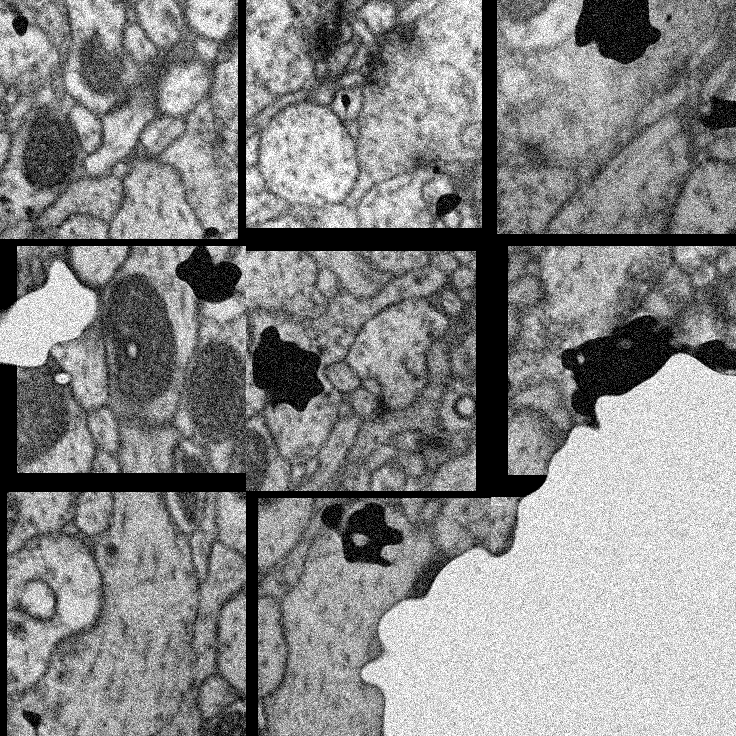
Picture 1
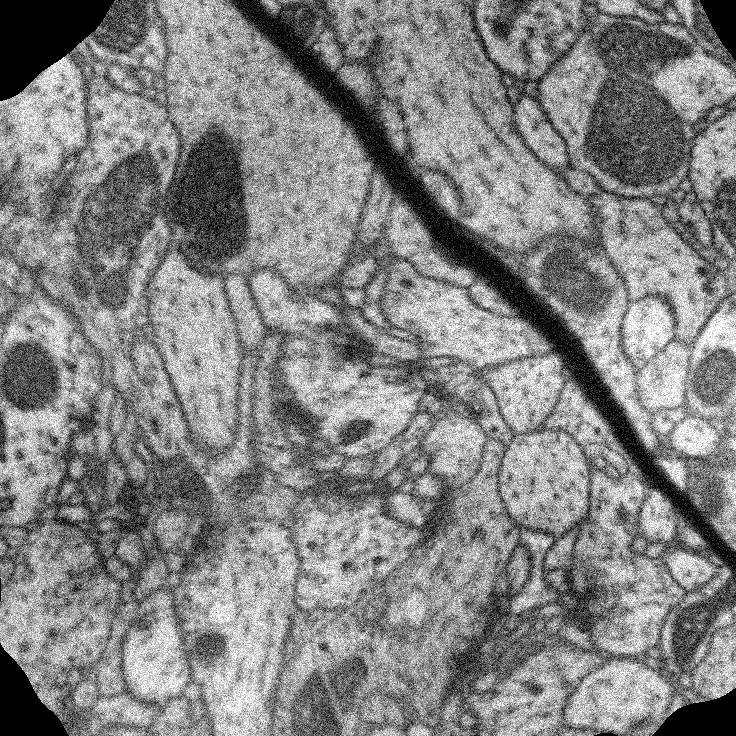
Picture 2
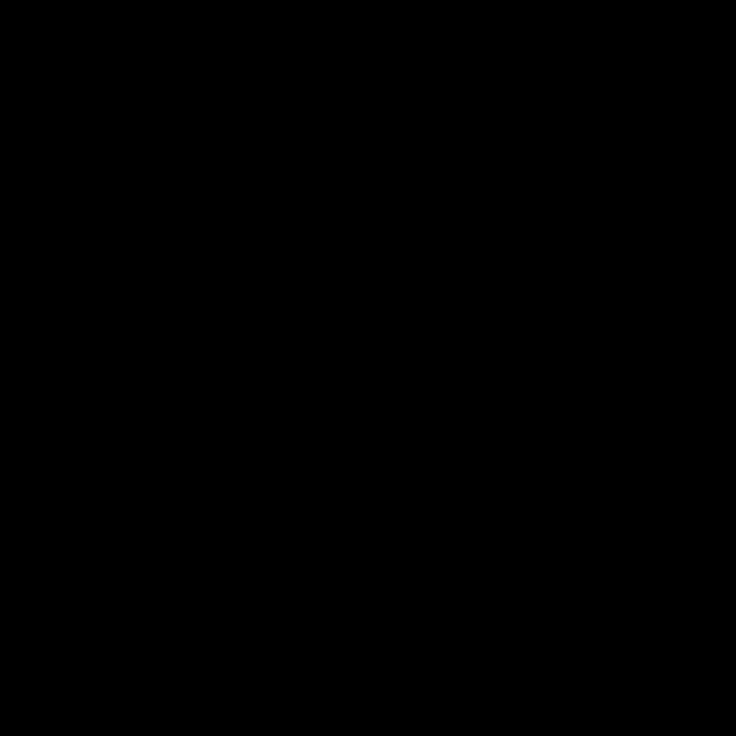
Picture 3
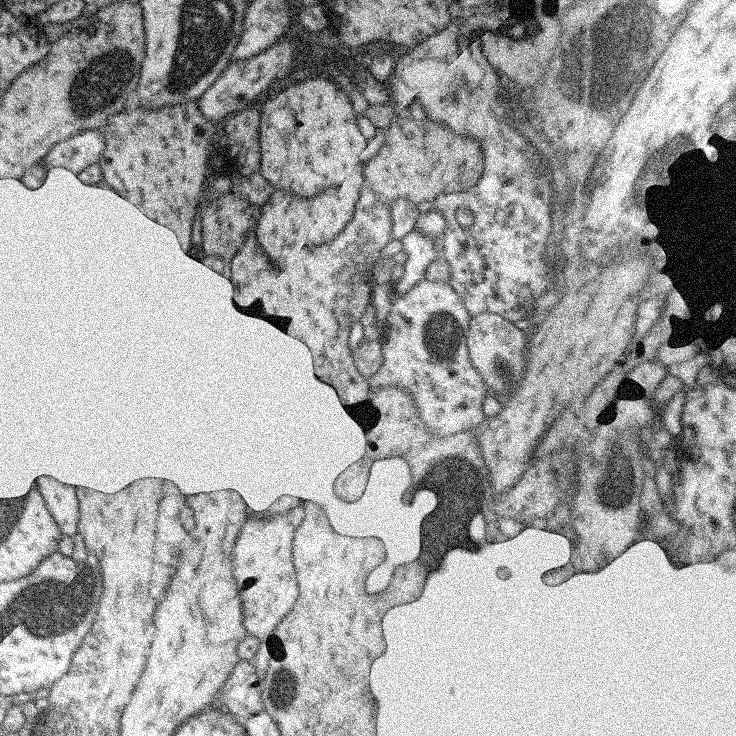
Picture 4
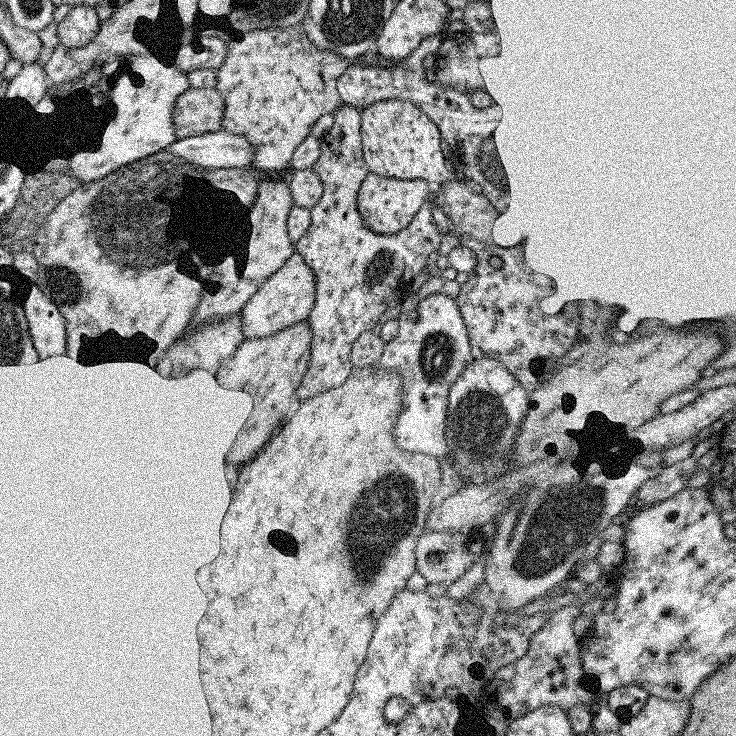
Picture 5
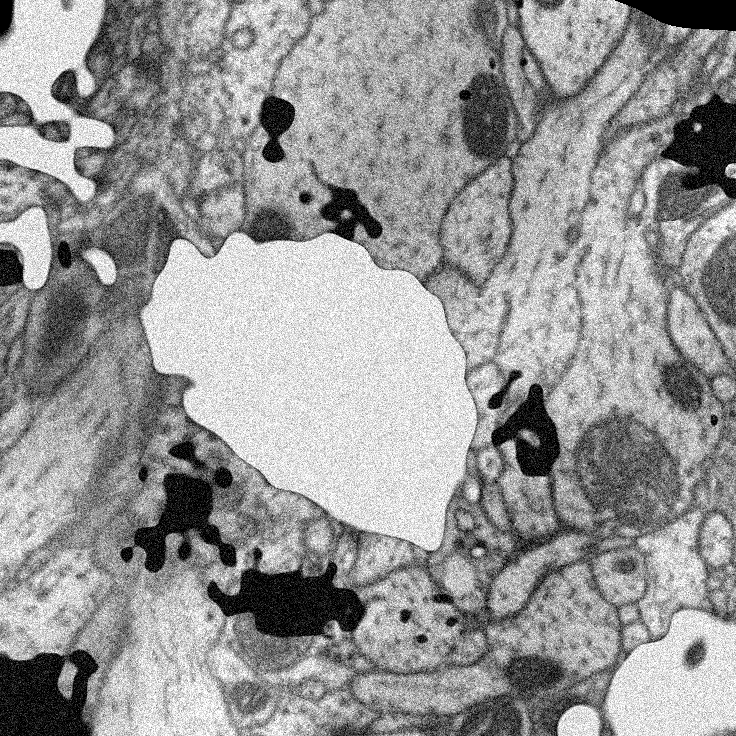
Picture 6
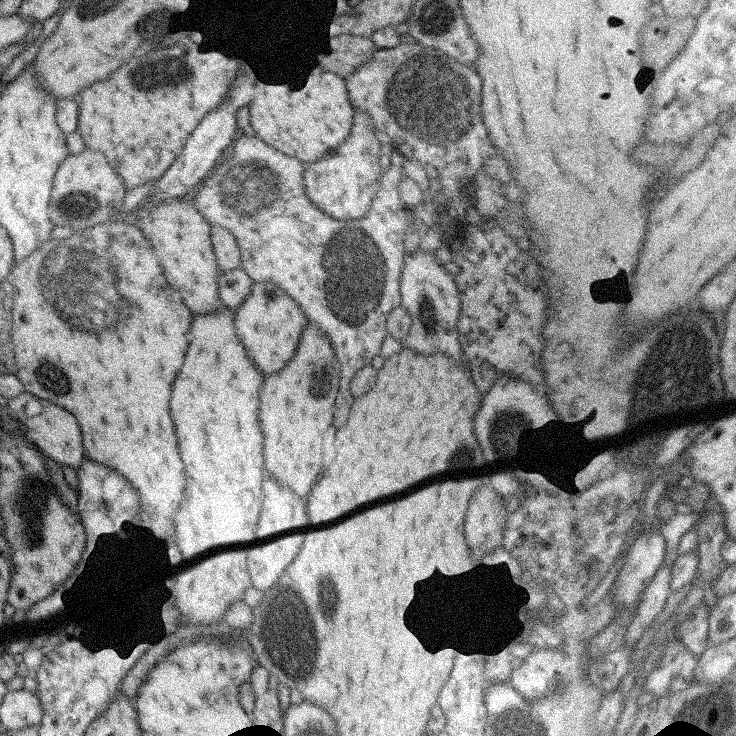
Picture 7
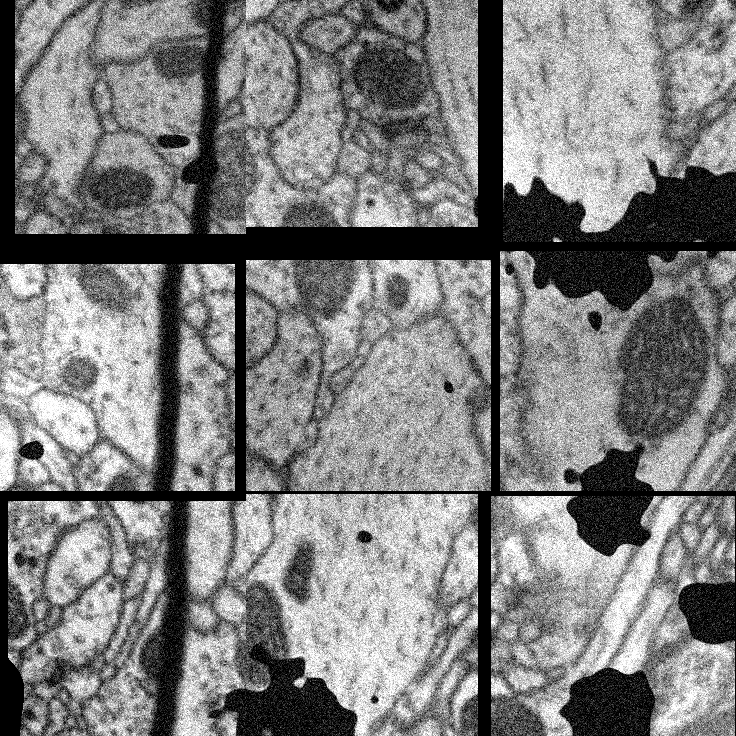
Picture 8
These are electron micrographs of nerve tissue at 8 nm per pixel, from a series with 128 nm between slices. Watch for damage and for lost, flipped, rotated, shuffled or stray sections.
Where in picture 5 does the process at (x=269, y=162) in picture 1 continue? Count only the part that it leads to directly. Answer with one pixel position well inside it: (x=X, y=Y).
(x=399, y=140)

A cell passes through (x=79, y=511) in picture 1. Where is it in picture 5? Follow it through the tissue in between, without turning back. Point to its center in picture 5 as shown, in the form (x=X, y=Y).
(x=45, y=324)

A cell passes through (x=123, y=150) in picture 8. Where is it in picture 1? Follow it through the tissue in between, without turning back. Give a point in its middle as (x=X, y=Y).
(x=101, y=198)

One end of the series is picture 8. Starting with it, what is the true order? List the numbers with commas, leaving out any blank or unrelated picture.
8, 7, 6, 5, 4, 2, 1

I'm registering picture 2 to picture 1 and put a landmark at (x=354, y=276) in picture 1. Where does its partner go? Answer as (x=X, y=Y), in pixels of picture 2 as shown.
(x=465, y=414)

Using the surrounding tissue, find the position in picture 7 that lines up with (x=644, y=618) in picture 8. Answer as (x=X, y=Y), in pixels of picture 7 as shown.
(x=647, y=596)

